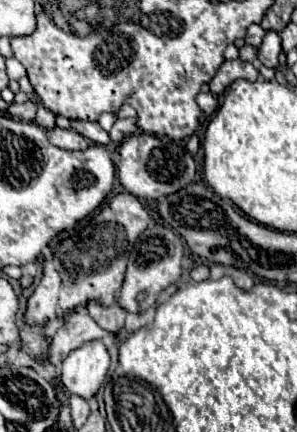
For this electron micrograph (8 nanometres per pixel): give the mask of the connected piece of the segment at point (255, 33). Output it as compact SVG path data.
M252 24L252 26L248 28L244 40L246 40L248 44L252 44L252 46L258 46L258 44L262 42L262 38L264 38L264 30L262 30L262 26L260 26L260 24Z

